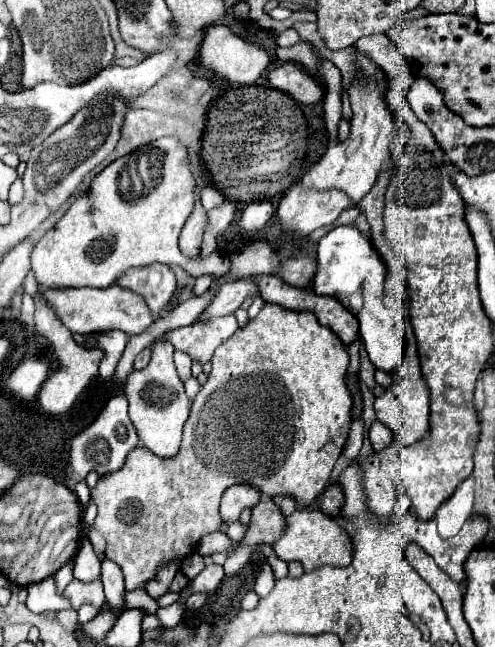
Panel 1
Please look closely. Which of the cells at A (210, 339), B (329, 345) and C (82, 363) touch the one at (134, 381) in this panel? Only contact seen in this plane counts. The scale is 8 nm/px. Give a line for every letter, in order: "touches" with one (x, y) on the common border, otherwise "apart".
A: touches (168, 341)
B: touches (180, 442)
C: apart

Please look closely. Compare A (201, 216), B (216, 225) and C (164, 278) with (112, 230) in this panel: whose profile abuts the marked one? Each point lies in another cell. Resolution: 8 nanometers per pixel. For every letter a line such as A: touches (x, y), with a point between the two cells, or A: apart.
A: touches (180, 234)
B: touches (209, 253)
C: touches (141, 266)

